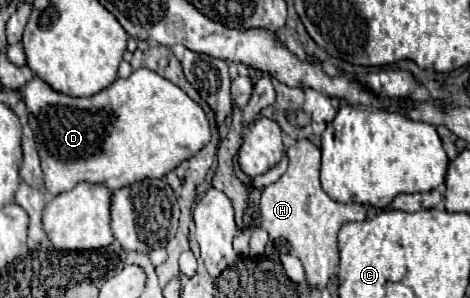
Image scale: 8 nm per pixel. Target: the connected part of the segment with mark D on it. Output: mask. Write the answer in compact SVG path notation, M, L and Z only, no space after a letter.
M149 68L135 70L127 80L117 78L109 88L89 98L59 94L35 76L25 84L25 90L21 88L21 96L37 138L49 196L71 190L83 180L119 190L145 178L163 178L211 140L205 110L179 86Z

